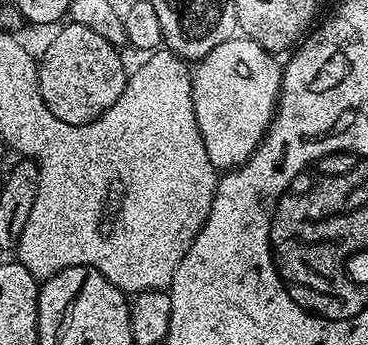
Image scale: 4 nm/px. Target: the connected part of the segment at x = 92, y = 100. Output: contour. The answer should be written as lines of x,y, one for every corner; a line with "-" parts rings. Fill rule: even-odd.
72,21
60,24
55,31
55,38
37,61
41,99
45,99
45,107
49,107
57,119
84,125
117,103
121,91
125,91
129,74
121,63
119,52
111,46
109,39
101,39
97,31

